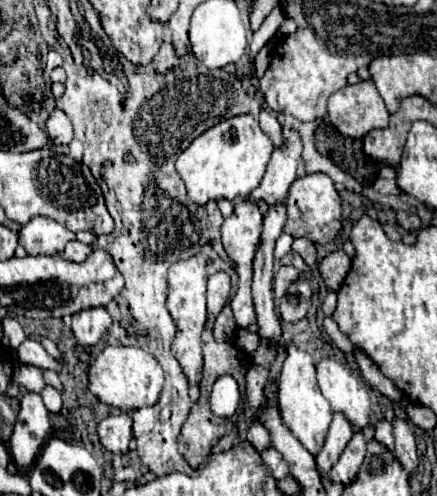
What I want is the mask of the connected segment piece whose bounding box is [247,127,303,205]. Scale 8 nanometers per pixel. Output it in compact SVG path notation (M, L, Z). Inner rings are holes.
M283 127L283 137L285 137L285 143L273 149L271 159L267 163L267 171L261 179L261 185L251 195L247 195L247 199L253 203L259 199L267 201L269 205L271 201L285 201L291 183L297 179L295 171L303 151L303 143L295 129Z

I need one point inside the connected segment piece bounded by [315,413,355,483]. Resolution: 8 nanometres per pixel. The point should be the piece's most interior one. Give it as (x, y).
(340, 432)

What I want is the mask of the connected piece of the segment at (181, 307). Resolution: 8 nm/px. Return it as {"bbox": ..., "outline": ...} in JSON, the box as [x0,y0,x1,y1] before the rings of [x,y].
{"bbox":[167,245,231,385],"outline":[[[205,245],[197,255],[177,261],[169,267],[169,293],[167,293],[167,309],[177,325],[177,335],[173,341],[173,355],[179,361],[181,369],[185,369],[185,377],[189,377],[191,385],[201,381],[203,371],[203,355],[201,355],[201,331],[205,325],[205,287],[207,279],[217,271],[229,271],[231,267],[211,249]]]}

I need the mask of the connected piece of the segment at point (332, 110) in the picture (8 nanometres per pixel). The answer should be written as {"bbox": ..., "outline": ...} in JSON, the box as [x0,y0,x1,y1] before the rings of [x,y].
{"bbox":[329,81,389,137],"outline":[[[373,81],[345,85],[329,97],[329,121],[343,137],[365,137],[373,129],[389,125],[387,107]]]}

